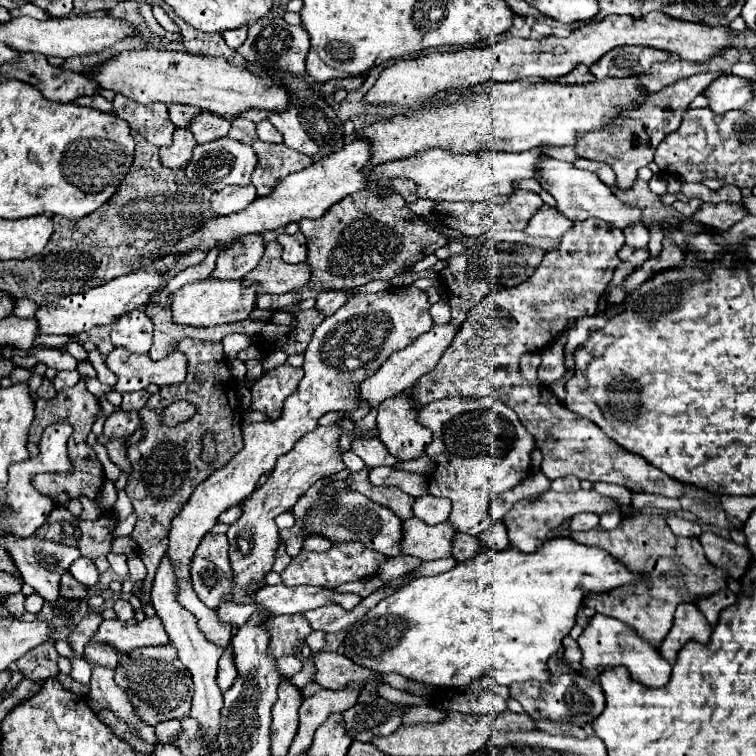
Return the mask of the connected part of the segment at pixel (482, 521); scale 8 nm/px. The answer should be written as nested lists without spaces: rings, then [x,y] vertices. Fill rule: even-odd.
[[[495,396],[489,398],[449,398],[435,400],[419,412],[419,422],[433,430],[433,442],[425,454],[437,462],[429,494],[449,498],[453,508],[449,522],[471,536],[487,530],[493,520],[487,512],[489,502],[501,490],[509,490],[523,482],[531,472],[533,436],[521,424],[517,412]],[[503,418],[503,420],[483,420]]]

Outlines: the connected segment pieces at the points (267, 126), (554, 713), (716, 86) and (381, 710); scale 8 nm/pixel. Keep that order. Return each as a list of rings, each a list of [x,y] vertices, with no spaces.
[[[265,118],[263,122],[257,124],[257,136],[263,140],[263,142],[273,142],[273,144],[283,144],[283,136],[273,128],[273,124]]]
[[[555,662],[549,664],[549,670],[551,670],[551,676],[549,676],[547,682],[531,682],[531,686],[529,684],[521,684],[521,686],[519,684],[511,684],[509,686],[511,696],[517,702],[523,704],[525,712],[533,720],[547,718],[547,720],[571,722],[571,724],[577,724],[577,726],[591,724],[605,708],[605,698],[603,698],[599,682],[583,678],[581,674],[565,668],[563,664],[555,664]]]
[[[723,74],[717,80],[713,80],[703,94],[709,100],[709,108],[717,114],[739,110],[743,104],[747,104],[753,98],[749,80],[731,74]]]
[[[383,698],[357,702],[343,712],[345,728],[357,742],[369,742],[373,736],[389,736],[403,724],[401,718],[405,708],[409,708],[409,704],[393,704]]]

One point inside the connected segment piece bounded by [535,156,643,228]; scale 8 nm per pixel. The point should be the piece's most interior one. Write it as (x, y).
(580, 194)

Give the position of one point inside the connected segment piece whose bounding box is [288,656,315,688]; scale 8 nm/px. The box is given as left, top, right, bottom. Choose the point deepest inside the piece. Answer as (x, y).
(305, 675)

